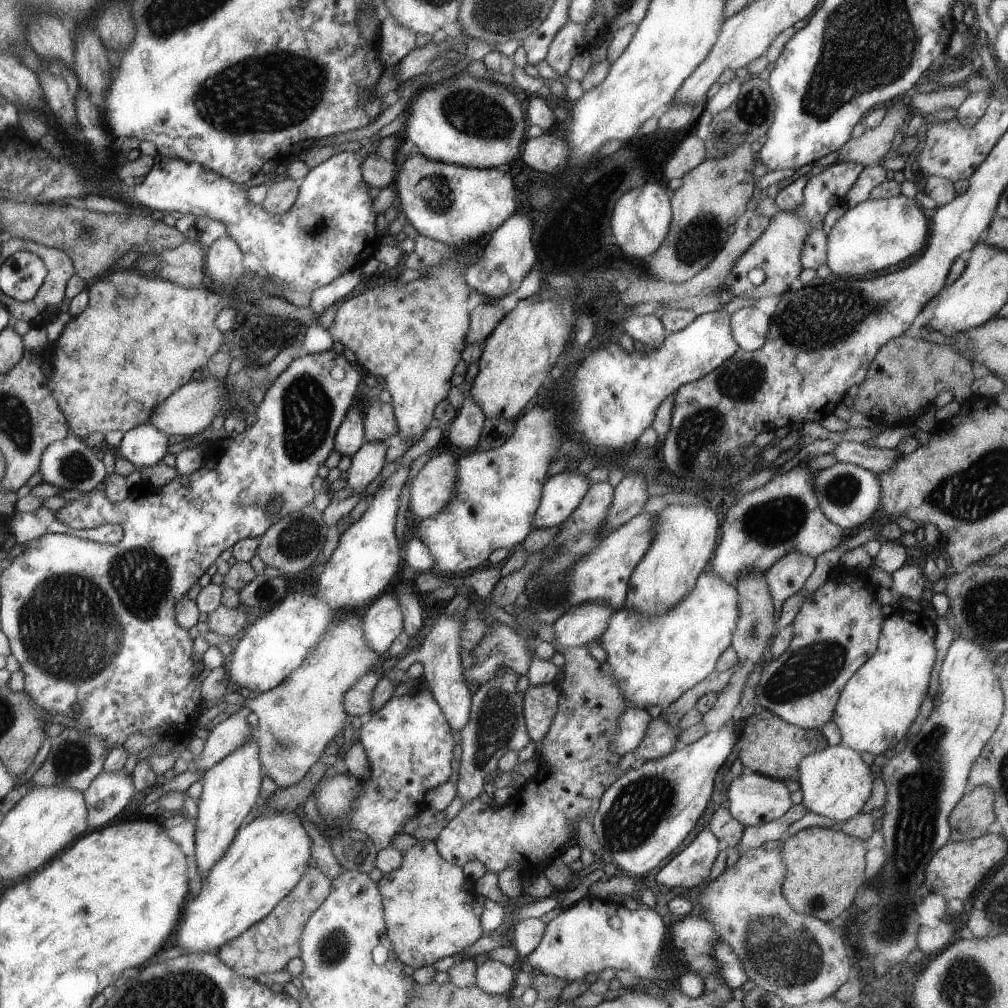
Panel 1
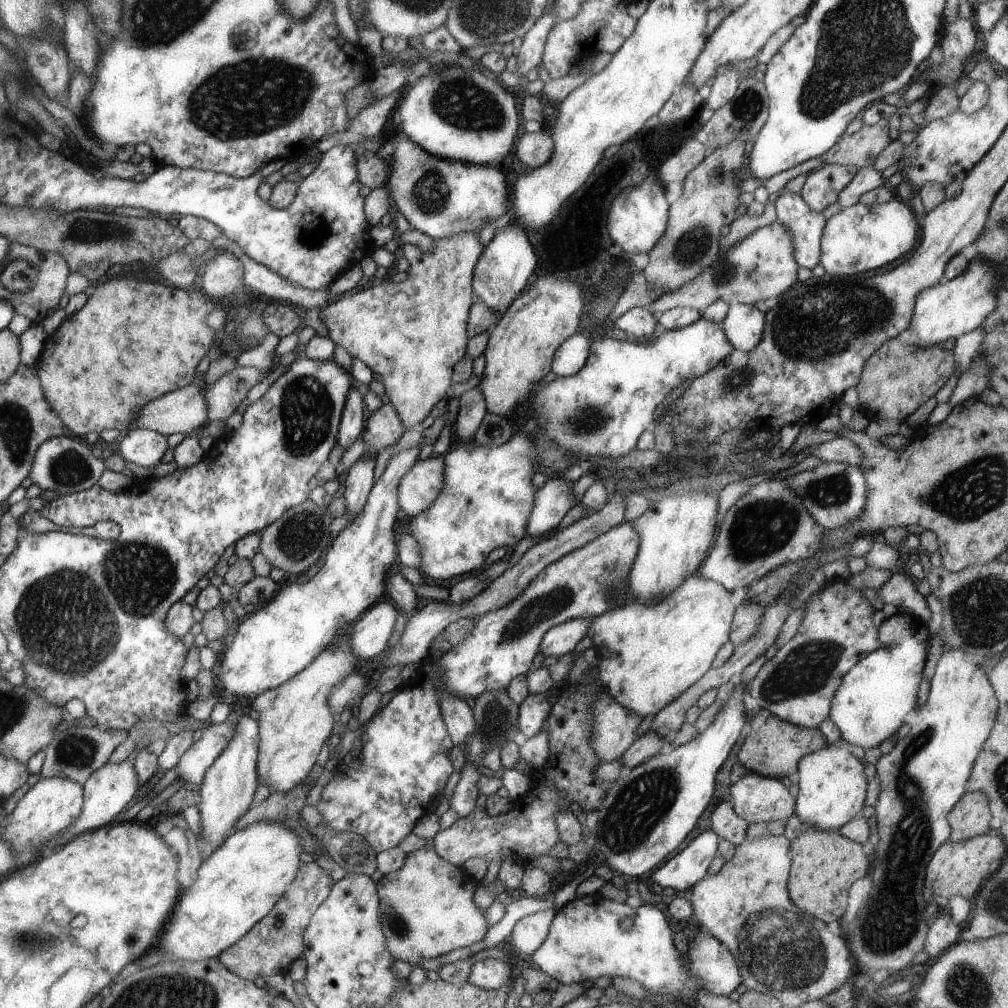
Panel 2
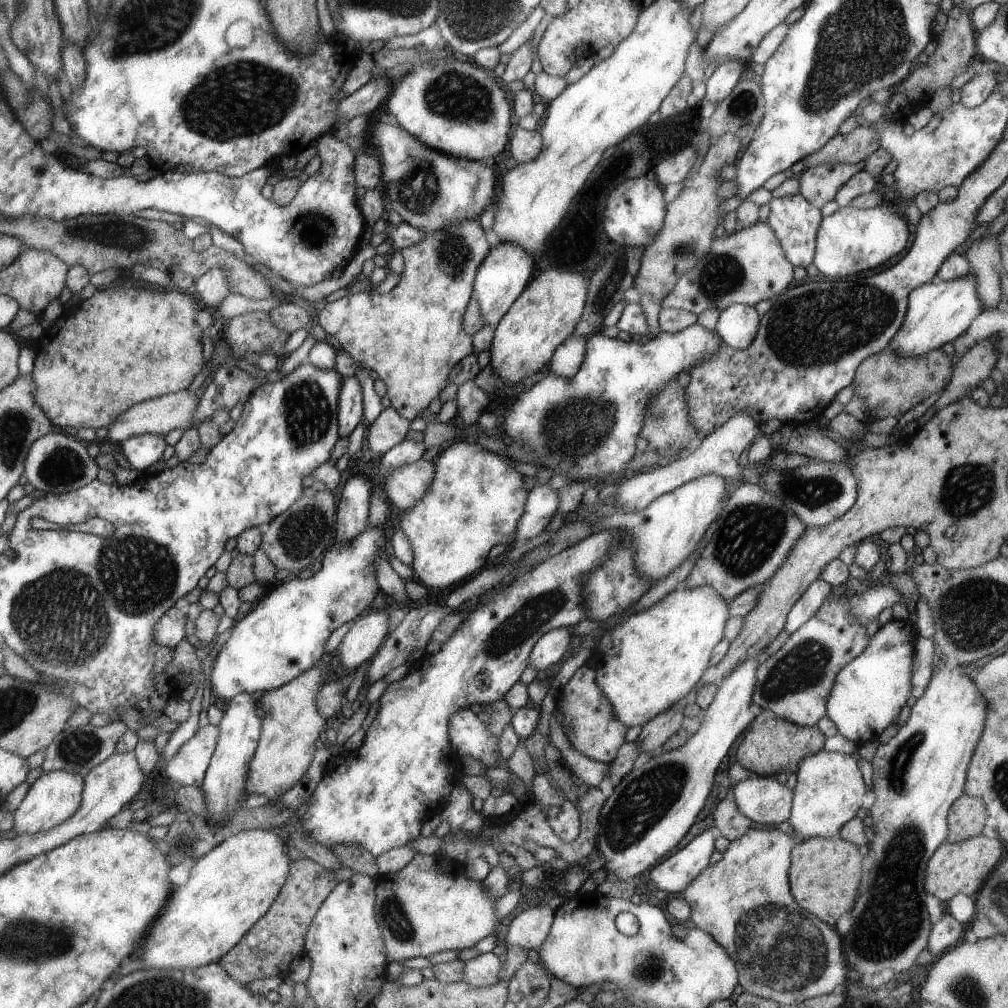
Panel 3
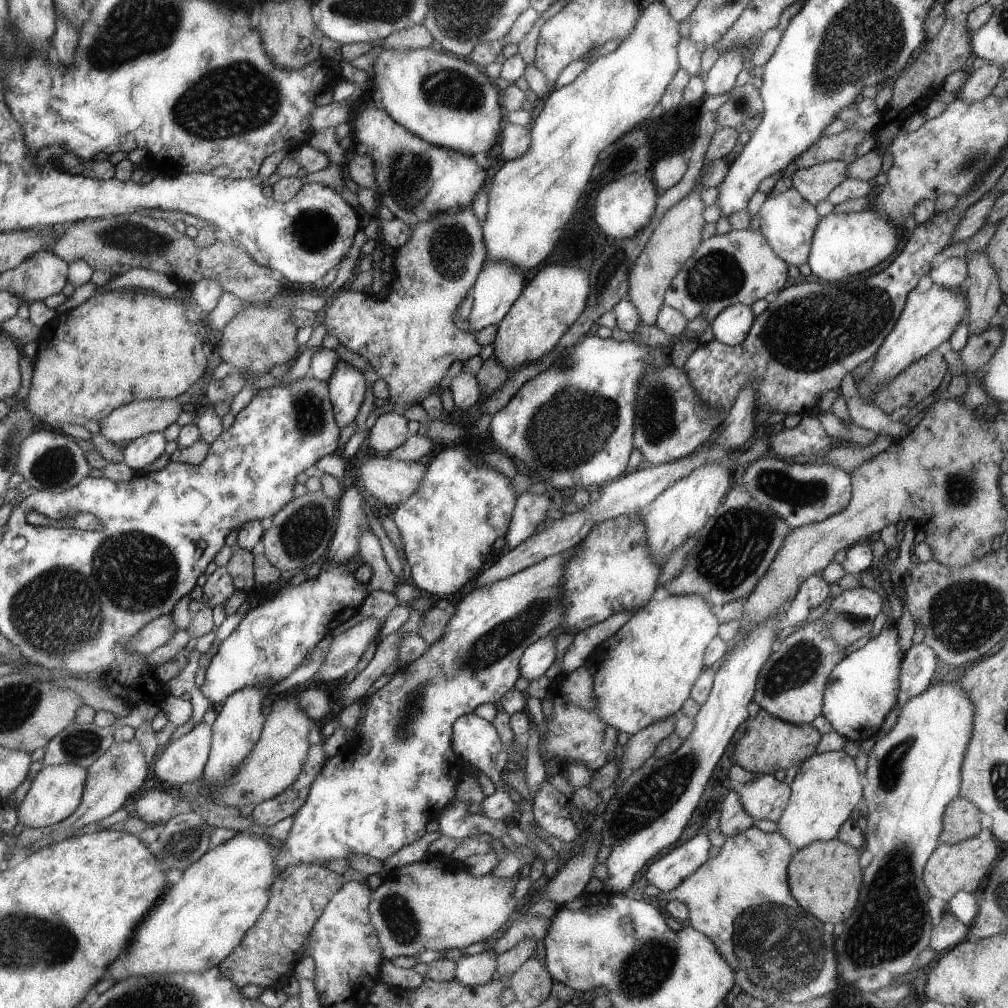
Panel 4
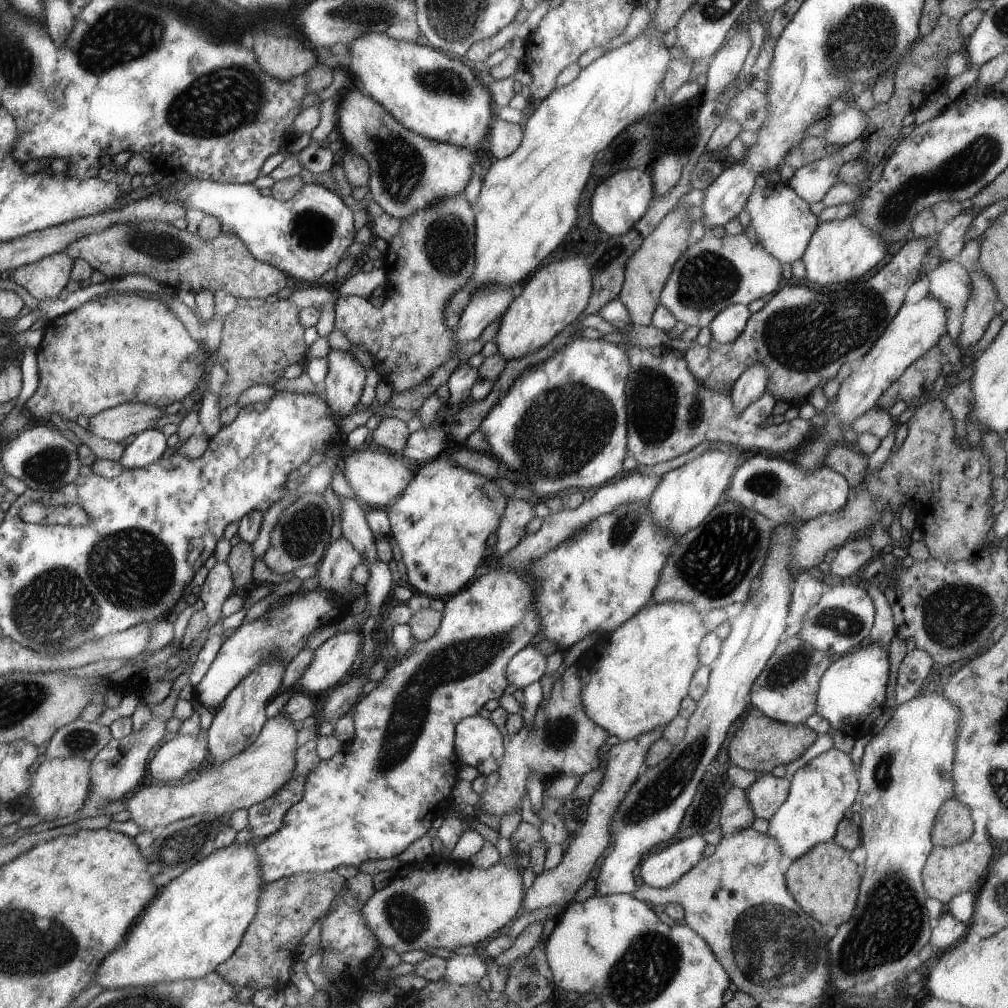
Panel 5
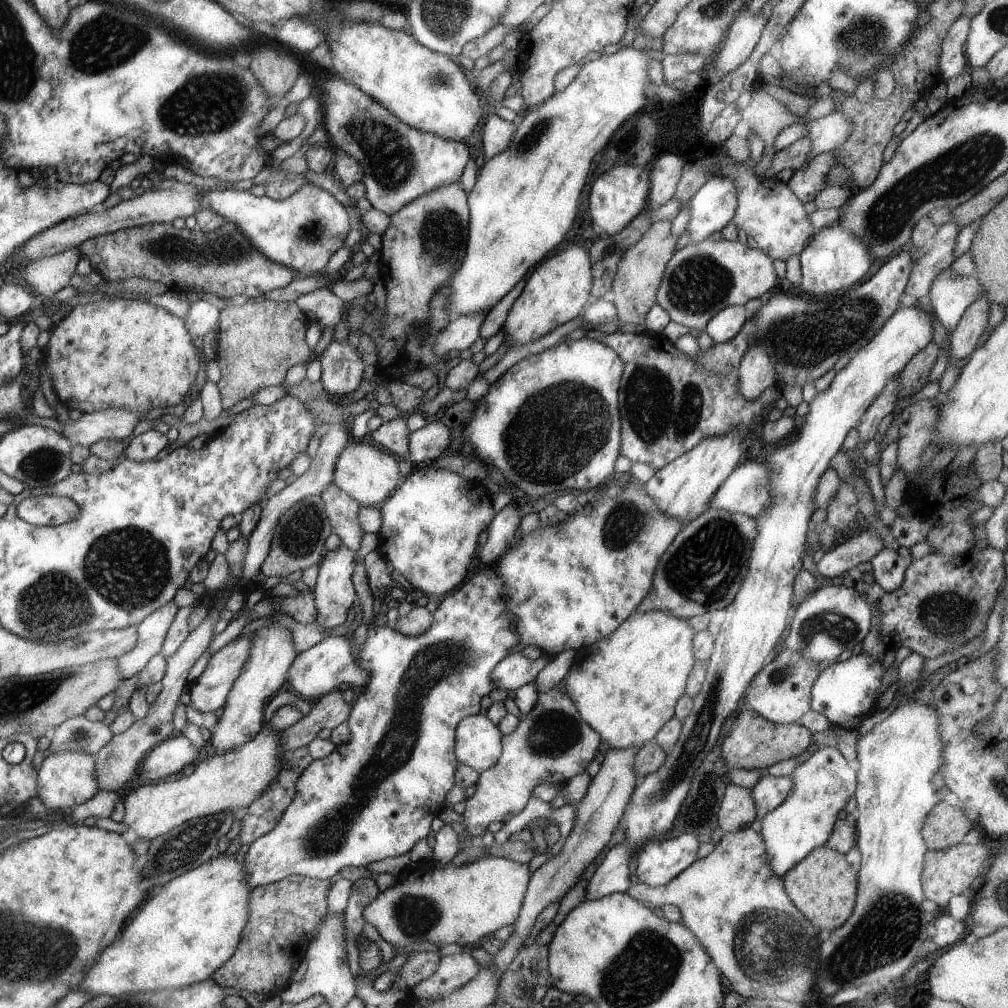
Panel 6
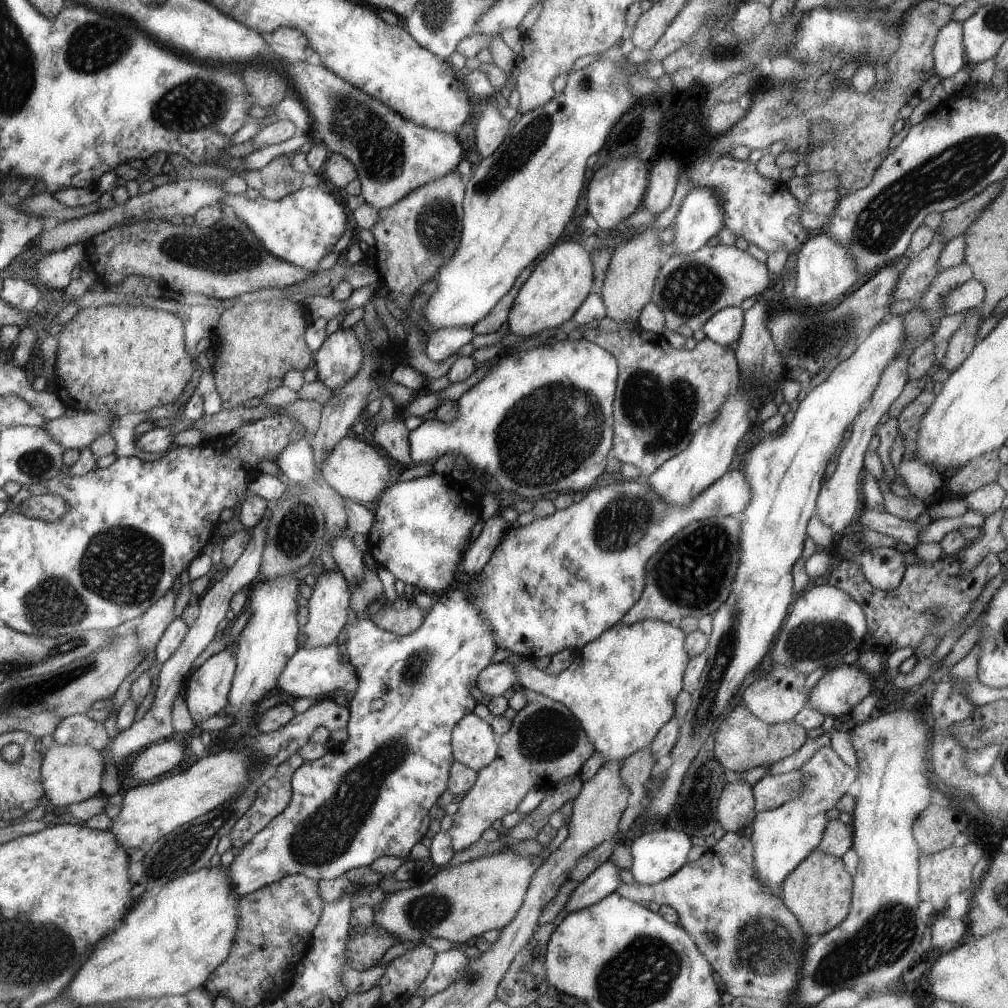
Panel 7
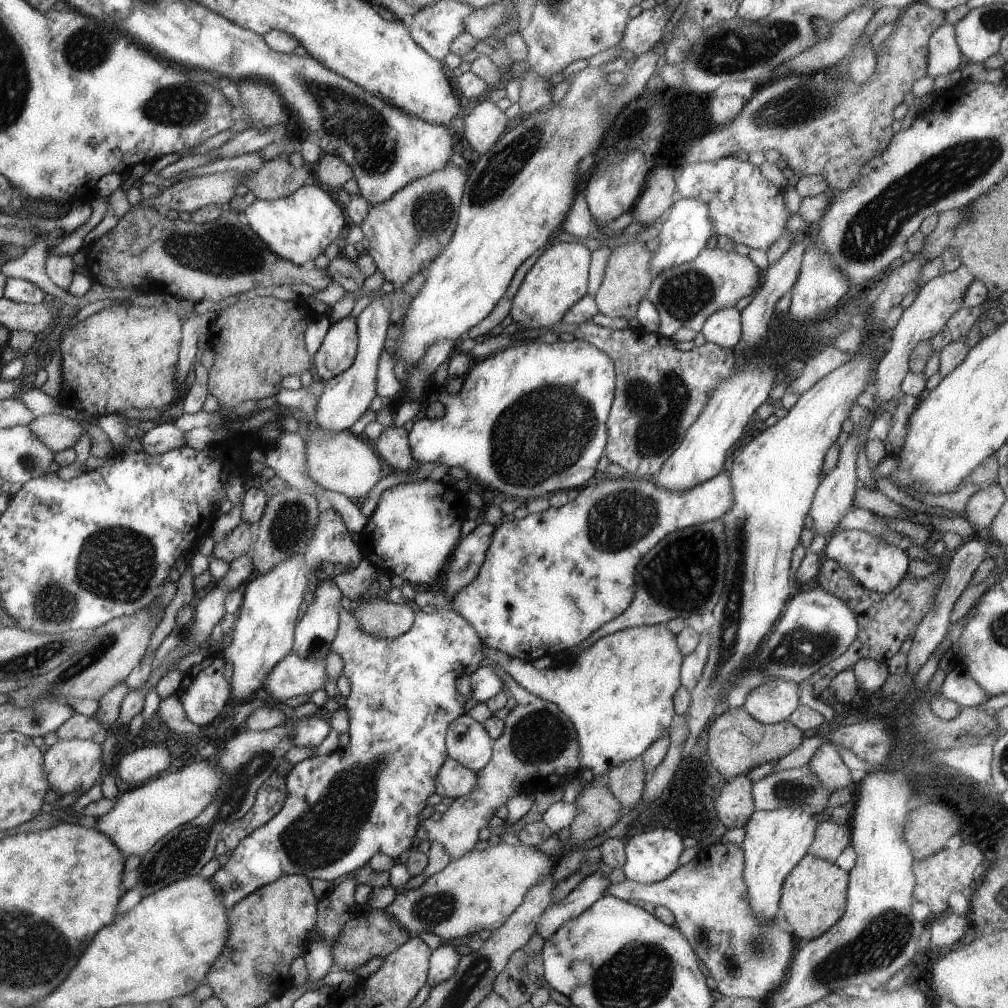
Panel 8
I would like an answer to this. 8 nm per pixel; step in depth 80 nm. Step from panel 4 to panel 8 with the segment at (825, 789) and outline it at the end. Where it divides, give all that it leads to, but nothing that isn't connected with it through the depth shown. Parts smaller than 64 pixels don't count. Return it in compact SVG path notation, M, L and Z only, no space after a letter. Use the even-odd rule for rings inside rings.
M830 742L824 743L815 751L807 767L818 780L821 780L830 795L838 788L852 785L851 770L842 761L834 744ZM784 807L773 811L754 811L745 824L745 839L741 844L745 852L743 875L751 909L763 923L782 920L783 912L778 908L781 891L790 872L809 852L814 842L818 820L810 809Z

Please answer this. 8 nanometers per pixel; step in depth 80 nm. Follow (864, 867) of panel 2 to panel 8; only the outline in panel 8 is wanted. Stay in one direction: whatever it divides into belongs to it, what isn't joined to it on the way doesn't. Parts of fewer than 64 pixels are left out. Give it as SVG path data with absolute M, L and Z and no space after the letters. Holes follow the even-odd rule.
M808 853L798 864L794 870L790 872L788 878L785 879L784 889L781 891L781 907L783 916L789 921L793 928L793 933L797 941L802 938L812 940L822 936L826 931L834 926L842 918L847 905L847 890L849 885L849 874L840 869L840 866L828 859L818 858Z

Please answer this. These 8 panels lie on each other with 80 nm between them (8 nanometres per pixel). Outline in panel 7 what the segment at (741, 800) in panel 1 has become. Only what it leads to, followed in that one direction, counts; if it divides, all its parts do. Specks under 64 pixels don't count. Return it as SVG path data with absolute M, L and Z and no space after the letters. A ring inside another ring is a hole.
M799 770L782 775L764 775L752 787L757 812L778 808L797 797L803 787L802 777Z

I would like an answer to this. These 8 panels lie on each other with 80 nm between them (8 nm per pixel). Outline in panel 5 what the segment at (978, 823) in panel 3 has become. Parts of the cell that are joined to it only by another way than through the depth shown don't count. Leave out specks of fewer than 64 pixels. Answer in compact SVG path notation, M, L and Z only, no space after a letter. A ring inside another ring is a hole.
M953 798L940 806L930 836L934 846L952 847L970 840L973 832L970 808Z

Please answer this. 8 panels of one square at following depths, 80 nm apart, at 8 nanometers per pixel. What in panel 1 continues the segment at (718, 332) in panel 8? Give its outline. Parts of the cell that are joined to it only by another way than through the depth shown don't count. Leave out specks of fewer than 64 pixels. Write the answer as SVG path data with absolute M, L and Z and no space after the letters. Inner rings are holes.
M743 307L730 311L730 324L733 326L733 337L739 348L746 352L756 352L766 342L770 317L760 312L757 307Z

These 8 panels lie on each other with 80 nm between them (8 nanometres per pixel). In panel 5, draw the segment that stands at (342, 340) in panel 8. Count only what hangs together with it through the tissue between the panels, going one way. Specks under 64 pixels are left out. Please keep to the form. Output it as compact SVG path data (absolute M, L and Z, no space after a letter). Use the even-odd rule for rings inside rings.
M331 350L326 356L326 362L328 374L324 382L324 400L330 404L330 408L338 411L338 416L342 419L356 412L366 372L350 351Z

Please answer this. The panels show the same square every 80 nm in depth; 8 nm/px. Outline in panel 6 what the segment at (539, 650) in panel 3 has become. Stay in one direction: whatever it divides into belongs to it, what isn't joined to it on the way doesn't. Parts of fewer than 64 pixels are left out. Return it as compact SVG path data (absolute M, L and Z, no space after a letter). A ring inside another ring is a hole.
M520 649L514 650L493 671L493 682L498 689L516 691L526 684L535 683L538 674L549 664L548 657L542 656L537 660L530 660L528 656L520 654Z

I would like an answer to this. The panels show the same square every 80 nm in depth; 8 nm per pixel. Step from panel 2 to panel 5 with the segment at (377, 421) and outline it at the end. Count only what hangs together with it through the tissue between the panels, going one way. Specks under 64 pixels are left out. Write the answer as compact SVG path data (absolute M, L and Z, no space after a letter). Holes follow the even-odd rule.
M396 417L383 418L378 428L372 432L372 440L376 447L386 448L387 452L396 454L404 450L410 436L407 421Z

